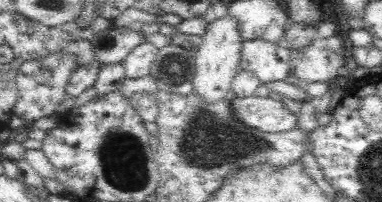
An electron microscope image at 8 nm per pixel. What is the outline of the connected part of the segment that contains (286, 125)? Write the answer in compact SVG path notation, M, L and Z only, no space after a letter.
M236 97L230 99L233 113L244 125L268 133L290 131L297 126L297 116L281 101L268 97Z

